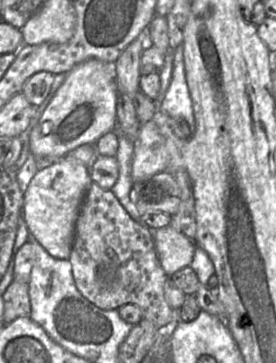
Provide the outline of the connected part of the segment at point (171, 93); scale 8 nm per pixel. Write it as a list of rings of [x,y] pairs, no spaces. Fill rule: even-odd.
[[[179,45],[173,50],[174,61],[171,82],[169,88],[165,94],[163,100],[158,103],[160,112],[176,120],[185,120],[192,132],[192,136],[195,131],[195,118],[193,112],[193,104],[189,93],[186,76],[185,76],[185,65],[184,65],[184,54],[183,45]]]

